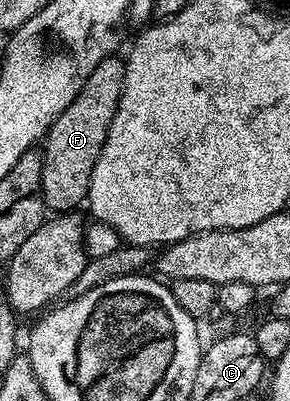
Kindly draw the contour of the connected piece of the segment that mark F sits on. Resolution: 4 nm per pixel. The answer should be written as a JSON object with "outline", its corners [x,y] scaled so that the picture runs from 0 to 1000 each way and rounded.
{"outline":[[[383,140],[345,150],[317,190],[290,200],[290,219],[276,219],[262,249],[248,249],[248,259],[234,259],[234,269],[221,269],[221,279],[172,314],[172,329],[152,347],[159,374],[152,372],[145,399],[145,494],[159,501],[162,526],[255,529],[272,521],[266,514],[279,504],[286,511],[300,501],[297,481],[317,449],[317,419],[331,419],[331,399],[359,369],[366,332],[407,277],[431,187],[434,160],[417,142]]]}

